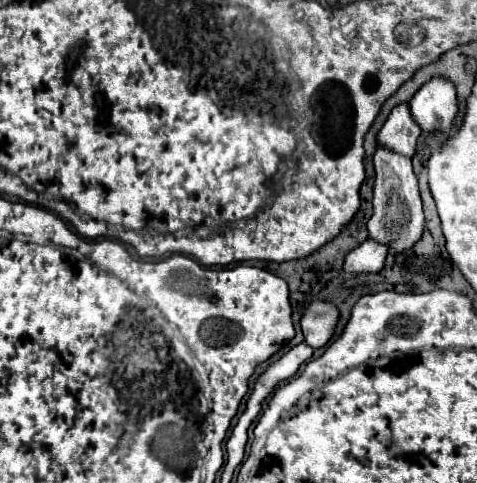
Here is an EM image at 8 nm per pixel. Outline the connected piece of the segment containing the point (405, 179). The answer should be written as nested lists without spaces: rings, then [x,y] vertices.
[[[378,148],[374,154],[374,168],[376,168],[376,182],[374,182],[374,214],[368,220],[368,234],[374,242],[382,242],[390,248],[392,254],[400,254],[410,250],[414,242],[422,238],[424,214],[422,214],[422,200],[418,194],[418,180],[412,172],[410,158],[398,156],[384,148]]]

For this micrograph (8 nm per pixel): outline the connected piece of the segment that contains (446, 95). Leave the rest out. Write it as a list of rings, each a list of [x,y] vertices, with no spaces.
[[[432,78],[410,100],[410,114],[414,122],[428,134],[446,134],[458,114],[458,98],[452,82],[446,78]]]

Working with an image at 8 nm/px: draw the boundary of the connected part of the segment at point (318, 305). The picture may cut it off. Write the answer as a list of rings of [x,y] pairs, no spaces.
[[[312,302],[302,316],[302,332],[304,332],[304,342],[312,348],[322,348],[338,322],[338,310],[330,302]]]

